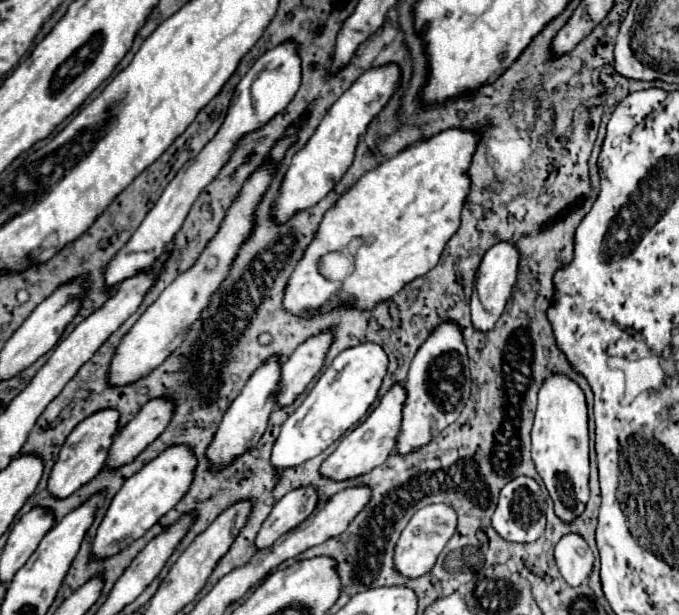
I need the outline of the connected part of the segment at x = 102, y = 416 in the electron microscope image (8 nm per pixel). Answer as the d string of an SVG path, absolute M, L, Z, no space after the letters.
M100 410L92 416L88 416L84 422L80 422L74 432L66 438L56 464L50 470L48 476L48 492L54 498L68 498L74 494L80 486L88 484L104 466L108 448L112 444L114 434L118 432L118 412L116 410Z

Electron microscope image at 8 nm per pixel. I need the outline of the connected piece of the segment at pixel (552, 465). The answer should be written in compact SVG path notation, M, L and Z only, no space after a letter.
M562 374L544 380L532 428L532 460L562 522L576 520L588 502L588 414L584 392Z

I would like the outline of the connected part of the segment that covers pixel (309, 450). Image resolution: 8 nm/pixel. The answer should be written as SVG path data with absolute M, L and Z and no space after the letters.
M366 342L340 352L332 364L322 372L304 402L290 414L282 424L280 434L272 446L270 464L274 470L294 468L320 452L324 452L334 440L338 440L346 430L350 430L368 412L378 396L382 378L386 374L388 356L378 344Z

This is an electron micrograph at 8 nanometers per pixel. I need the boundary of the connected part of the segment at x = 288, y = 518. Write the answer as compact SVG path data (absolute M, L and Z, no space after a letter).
M312 486L308 488L298 488L288 492L284 498L280 498L268 518L264 520L262 528L256 534L254 546L258 550L272 546L282 534L294 530L306 516L312 514L312 510L318 504L318 494Z

